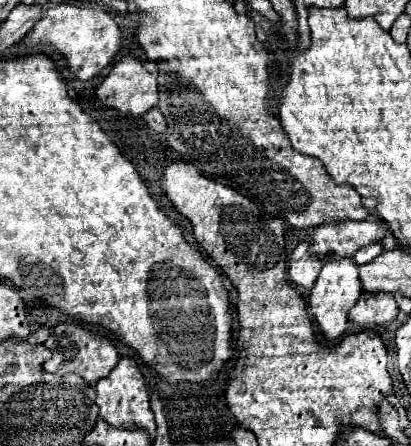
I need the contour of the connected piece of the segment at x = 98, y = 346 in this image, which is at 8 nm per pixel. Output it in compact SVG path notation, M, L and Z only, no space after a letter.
M59 323L51 329L51 335L47 337L45 345L53 351L53 357L49 361L45 361L43 369L57 373L57 375L67 375L67 373L77 373L81 375L87 383L95 383L101 377L107 377L109 371L117 365L119 355L115 345L111 343L109 337L89 331L83 325L75 325L75 323Z

